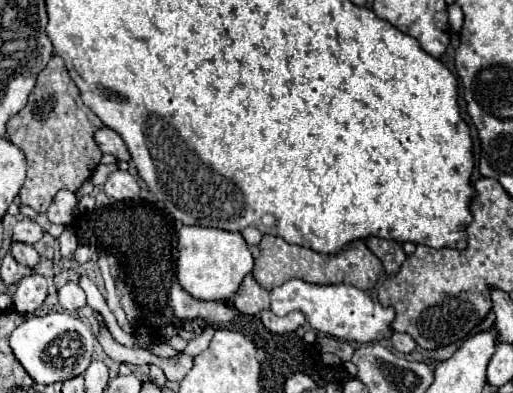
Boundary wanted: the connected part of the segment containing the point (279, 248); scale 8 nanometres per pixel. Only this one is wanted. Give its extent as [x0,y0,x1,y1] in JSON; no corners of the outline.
[251,236,383,291]

